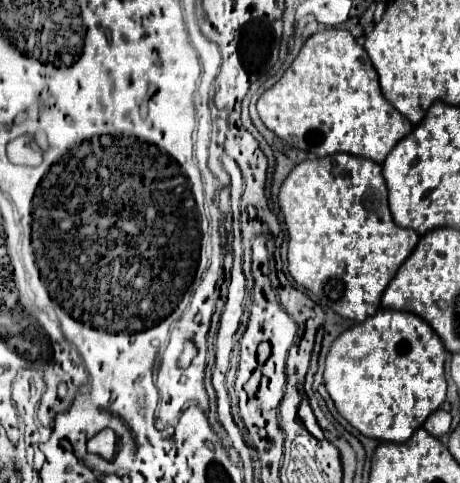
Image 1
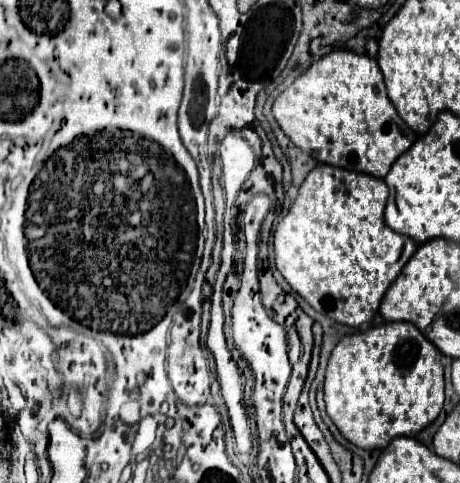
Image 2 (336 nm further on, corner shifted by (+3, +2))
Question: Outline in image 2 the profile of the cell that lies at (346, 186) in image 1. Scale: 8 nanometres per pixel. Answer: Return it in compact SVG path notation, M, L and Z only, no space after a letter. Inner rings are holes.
M323 163L305 177L295 203L291 205L289 213L279 221L273 235L275 265L285 281L291 285L291 289L297 291L315 311L349 327L361 327L365 323L371 323L385 291L417 249L417 243L413 239L395 233L385 225L385 203L387 187L383 179L339 167L329 167Z

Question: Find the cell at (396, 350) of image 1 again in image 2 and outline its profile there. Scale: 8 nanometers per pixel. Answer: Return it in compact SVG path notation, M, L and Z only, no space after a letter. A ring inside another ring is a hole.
M393 321L393 323L381 323L377 327L371 327L367 331L361 333L351 333L345 335L333 349L331 357L329 357L329 365L327 365L327 375L325 375L325 403L327 403L327 415L333 419L333 423L339 427L341 435L361 447L361 449L385 449L389 445L391 439L399 437L399 435L417 435L421 429L425 429L429 423L433 423L437 419L437 415L443 409L443 363L441 363L441 353L437 351L437 347L425 339L425 335L421 335L421 331L417 327L413 327L413 323L405 323L405 321Z

